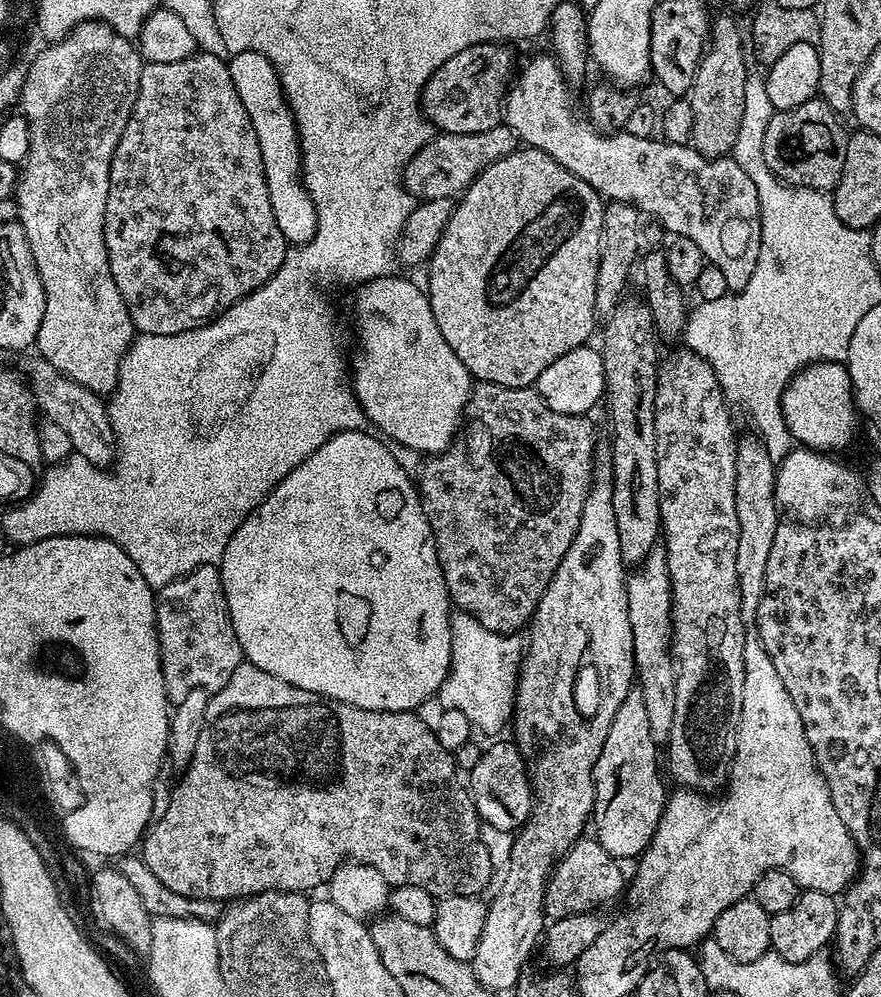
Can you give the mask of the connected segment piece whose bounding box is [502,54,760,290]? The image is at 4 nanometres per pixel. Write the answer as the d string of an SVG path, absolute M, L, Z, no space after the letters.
M545 54L545 56L532 56L524 65L519 65L518 75L513 79L508 95L504 97L504 107L502 109L502 120L508 129L515 134L517 141L521 145L537 148L546 154L550 154L550 158L558 161L566 170L570 170L570 174L574 174L578 178L582 178L582 182L589 184L593 190L600 193L605 201L617 200L618 202L626 202L627 204L635 204L645 217L653 216L658 223L664 228L669 228L672 236L681 236L682 238L690 238L690 242L694 242L698 246L698 250L702 250L705 261L707 263L718 266L718 270L722 270L722 274L726 278L726 286L730 290L739 290L746 286L746 282L750 282L750 274L754 274L754 266L758 262L758 250L760 249L760 207L758 206L758 190L754 190L754 182L750 182L750 174L746 174L746 170L742 170L742 166L738 166L738 162L728 156L714 157L708 159L702 154L696 152L695 148L688 144L670 144L663 138L634 138L634 134L626 131L614 133L599 132L587 115L582 114L572 105L572 100L568 97L570 85L564 79L560 68L556 64L555 56Z

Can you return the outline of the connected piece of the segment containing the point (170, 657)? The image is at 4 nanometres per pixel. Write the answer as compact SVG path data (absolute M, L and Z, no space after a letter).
M214 564L179 576L159 589L156 598L156 637L160 643L160 665L164 689L173 705L182 702L190 690L217 692L230 682L230 674L245 663L244 651L234 634L220 569Z

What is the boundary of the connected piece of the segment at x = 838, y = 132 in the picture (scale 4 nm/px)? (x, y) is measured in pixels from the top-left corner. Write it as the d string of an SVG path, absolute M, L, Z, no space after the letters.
M813 98L790 110L773 111L766 126L766 166L793 188L813 188L819 192L835 189L844 173L849 133L840 125L841 117L823 98Z

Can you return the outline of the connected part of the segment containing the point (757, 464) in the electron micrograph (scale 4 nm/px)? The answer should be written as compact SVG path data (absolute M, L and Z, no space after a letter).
M741 439L736 446L734 494L734 510L738 510L738 590L740 613L745 622L755 621L758 602L764 593L766 561L770 558L770 546L774 542L776 528L782 522L776 503L777 461L770 458L766 446L760 439L751 439Z

